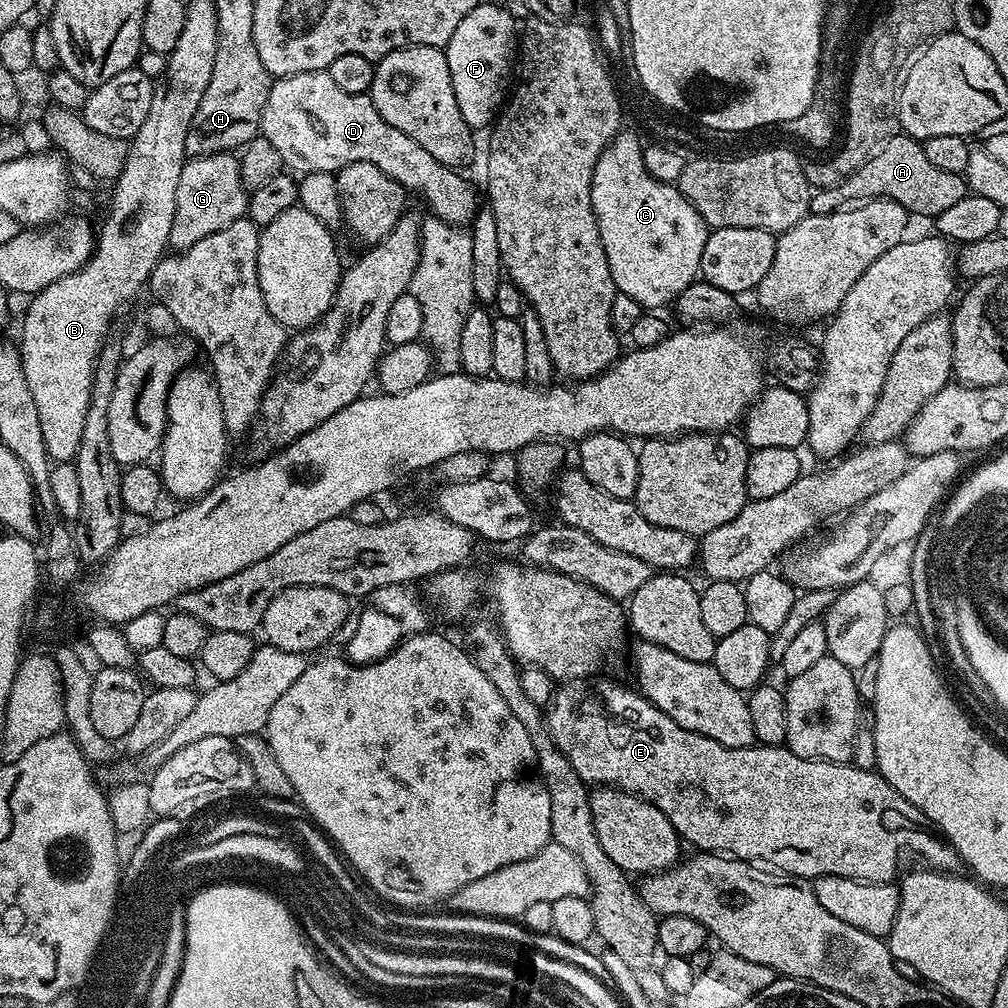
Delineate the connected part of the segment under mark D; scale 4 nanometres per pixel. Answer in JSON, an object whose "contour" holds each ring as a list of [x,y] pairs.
{"contour":[[[325,70],[322,72],[303,72],[293,76],[281,76],[273,79],[272,89],[266,98],[266,106],[262,114],[260,132],[278,150],[280,159],[285,169],[296,174],[309,172],[337,173],[341,168],[350,166],[354,162],[370,162],[382,170],[394,182],[403,186],[405,193],[421,196],[428,203],[428,212],[444,220],[448,224],[457,226],[471,225],[476,217],[478,203],[476,204],[476,192],[468,180],[460,177],[461,173],[455,168],[447,168],[434,154],[430,154],[423,146],[418,146],[410,134],[402,134],[398,126],[390,126],[382,114],[374,106],[371,95],[346,94],[346,90],[338,90],[334,86],[334,78]]]}

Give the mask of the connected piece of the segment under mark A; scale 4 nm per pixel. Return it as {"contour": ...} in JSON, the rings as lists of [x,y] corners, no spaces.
{"contour":[[[898,134],[894,138],[890,138],[890,142],[886,142],[886,146],[882,146],[882,150],[874,153],[858,171],[850,174],[836,187],[813,191],[810,208],[817,216],[829,216],[831,212],[841,211],[853,202],[879,198],[898,202],[913,217],[929,216],[929,218],[935,218],[950,206],[956,205],[964,195],[966,195],[966,180],[963,175],[950,174],[950,170],[938,170],[938,166],[933,166],[926,158],[924,145],[921,141],[914,139],[913,136]]]}

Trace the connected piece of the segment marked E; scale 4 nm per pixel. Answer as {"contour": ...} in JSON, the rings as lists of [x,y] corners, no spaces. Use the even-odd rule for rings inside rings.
{"contour":[[[599,680],[595,681],[597,684],[593,686],[592,693],[589,696],[584,696],[585,685],[580,682],[568,682],[563,686],[557,687],[556,694],[546,709],[550,738],[558,746],[558,750],[566,758],[566,762],[570,762],[570,766],[574,766],[574,770],[578,770],[578,778],[582,778],[585,784],[620,788],[624,792],[630,793],[631,796],[642,797],[658,810],[662,810],[662,814],[666,814],[666,818],[674,826],[674,830],[681,841],[688,843],[689,840],[696,847],[696,850],[723,854],[749,862],[763,862],[765,865],[771,866],[773,869],[789,876],[803,876],[805,878],[841,876],[851,880],[861,880],[867,884],[893,883],[901,871],[900,863],[907,858],[908,852],[912,856],[917,856],[920,859],[917,861],[921,865],[945,874],[955,873],[959,869],[956,867],[961,867],[962,861],[959,854],[952,849],[951,844],[941,839],[935,831],[932,831],[932,833],[923,832],[920,828],[887,828],[884,825],[892,820],[892,804],[890,801],[884,800],[884,796],[895,797],[896,791],[894,786],[890,786],[890,782],[886,782],[886,778],[880,775],[879,771],[867,772],[856,767],[851,762],[835,764],[829,760],[803,760],[798,758],[798,754],[794,754],[786,746],[727,748],[718,742],[714,742],[714,738],[706,738],[702,734],[691,732],[682,726],[678,726],[678,722],[674,722],[674,718],[670,718],[665,712],[658,710],[658,706],[654,706],[652,701],[637,691],[635,687],[632,687],[633,689],[623,688],[622,685],[615,684],[612,680]]]}

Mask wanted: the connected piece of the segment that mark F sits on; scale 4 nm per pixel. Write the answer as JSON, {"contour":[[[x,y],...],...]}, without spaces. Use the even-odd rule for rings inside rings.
{"contour":[[[482,2],[478,6],[474,6],[474,10],[470,10],[470,14],[466,14],[466,18],[462,18],[462,22],[458,22],[458,30],[454,30],[454,38],[450,38],[448,47],[443,49],[446,62],[450,66],[450,82],[454,86],[454,98],[458,98],[458,110],[462,110],[462,118],[468,124],[468,127],[473,130],[479,130],[479,128],[487,129],[489,125],[497,119],[498,113],[505,107],[506,104],[506,92],[504,96],[504,87],[509,84],[514,76],[514,61],[518,56],[518,20],[511,16],[504,8],[499,8],[496,4],[488,4],[488,2]]]}

